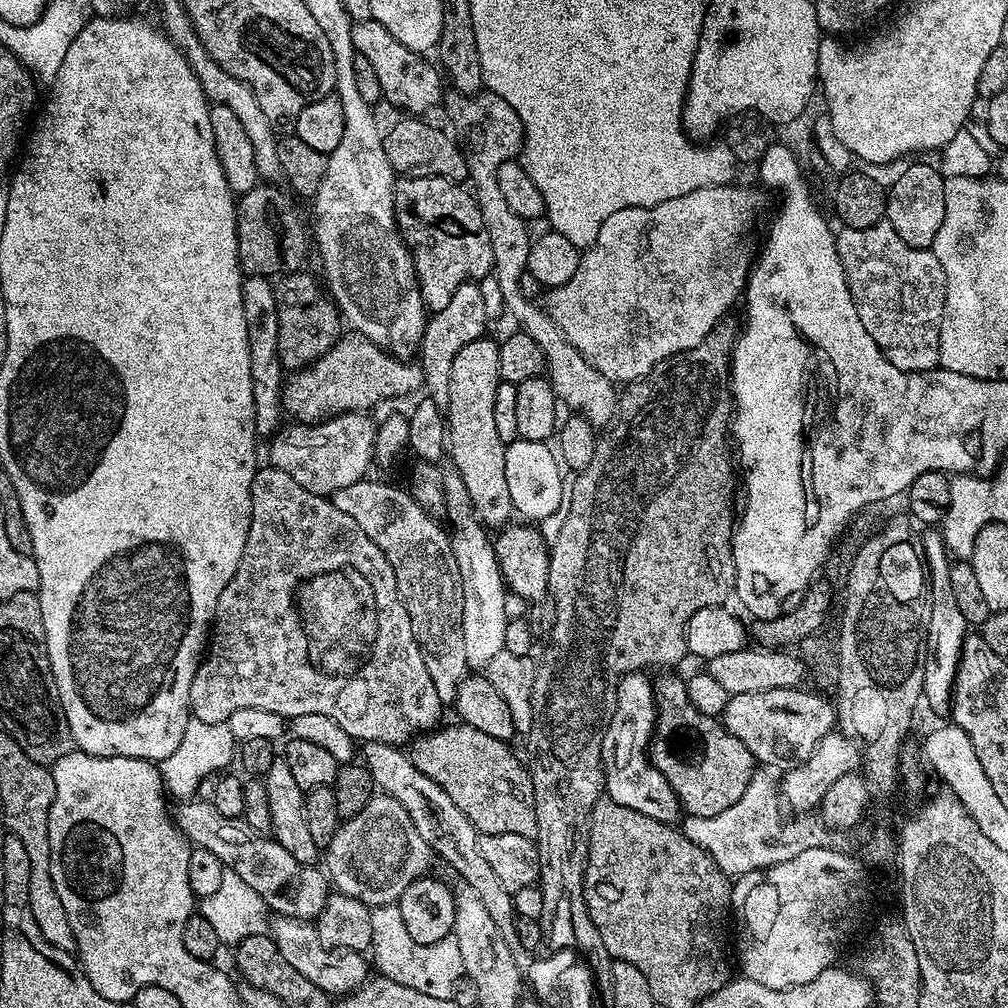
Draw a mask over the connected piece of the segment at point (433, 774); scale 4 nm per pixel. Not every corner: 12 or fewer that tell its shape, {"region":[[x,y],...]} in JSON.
{"region":[[469,724],[411,743],[480,834],[535,837],[532,773]]}

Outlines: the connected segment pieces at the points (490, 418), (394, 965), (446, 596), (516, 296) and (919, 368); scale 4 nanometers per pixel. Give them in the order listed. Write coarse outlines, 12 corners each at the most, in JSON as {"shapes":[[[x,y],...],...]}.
{"shapes":[[[495,339],[458,350],[446,452],[485,529],[513,523]],[[400,906],[372,908],[381,975],[457,999],[465,967],[455,933],[416,944]],[[411,491],[330,499],[386,554],[438,698],[469,671],[452,541]],[[497,184],[474,187],[505,311],[544,354],[557,399],[595,428],[619,407],[594,370],[524,296],[532,235]],[[887,218],[841,227],[866,334],[903,372],[940,363],[942,262]]]}

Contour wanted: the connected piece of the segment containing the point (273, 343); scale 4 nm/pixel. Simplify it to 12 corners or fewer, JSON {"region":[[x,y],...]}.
{"region":[[252,274],[242,286],[250,342],[256,431],[282,420],[286,379],[278,356],[273,281]]}

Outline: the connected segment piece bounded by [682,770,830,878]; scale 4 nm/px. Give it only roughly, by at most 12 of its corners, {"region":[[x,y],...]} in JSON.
{"region":[[757,770],[730,810],[684,835],[729,878],[823,848],[819,819],[787,820]]}

